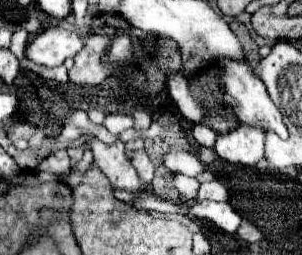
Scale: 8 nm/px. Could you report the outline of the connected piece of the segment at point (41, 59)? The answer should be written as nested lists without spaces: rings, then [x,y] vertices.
[[[50,27],[34,37],[34,41],[28,45],[28,59],[46,65],[46,67],[58,67],[68,57],[74,57],[78,51],[82,51],[84,41],[74,31],[66,31],[62,27]]]

